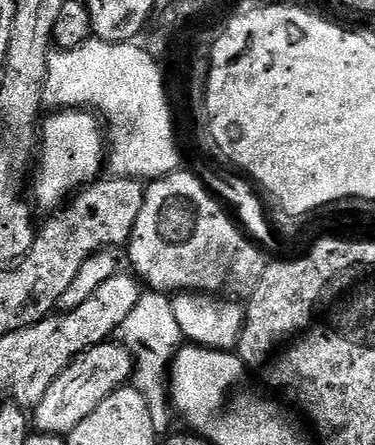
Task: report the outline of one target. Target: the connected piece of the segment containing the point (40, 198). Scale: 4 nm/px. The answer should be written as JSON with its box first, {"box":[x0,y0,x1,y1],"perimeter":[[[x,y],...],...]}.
{"box":[32,109,108,212],"perimeter":[[[59,109],[51,113],[40,126],[40,149],[36,154],[36,165],[32,170],[32,202],[39,211],[53,212],[63,205],[83,186],[89,186],[103,173],[104,159],[108,154],[108,142],[104,137],[104,126],[93,113],[85,109]]]}

